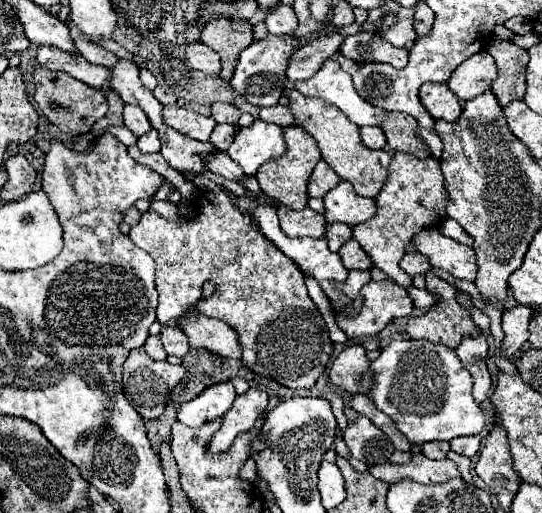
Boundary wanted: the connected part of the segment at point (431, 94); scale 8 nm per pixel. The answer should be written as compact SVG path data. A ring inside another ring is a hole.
M428 82L420 88L420 100L424 108L436 118L436 120L446 120L446 122L456 122L462 106L460 100L446 84L434 84Z

